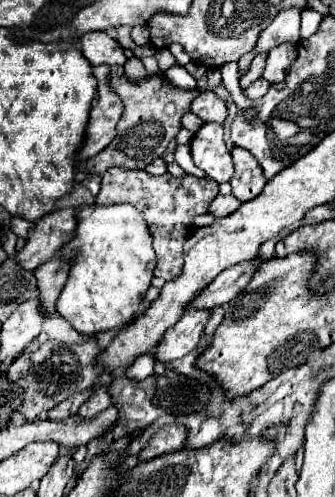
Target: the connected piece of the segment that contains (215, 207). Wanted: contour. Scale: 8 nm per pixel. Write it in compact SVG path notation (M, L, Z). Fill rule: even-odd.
M219 194L219 196L213 200L213 204L211 204L209 212L211 212L211 214L215 214L217 218L221 218L221 216L227 216L227 214L235 212L235 210L239 208L239 204L241 204L241 202L239 202L233 194L229 194L229 196Z

